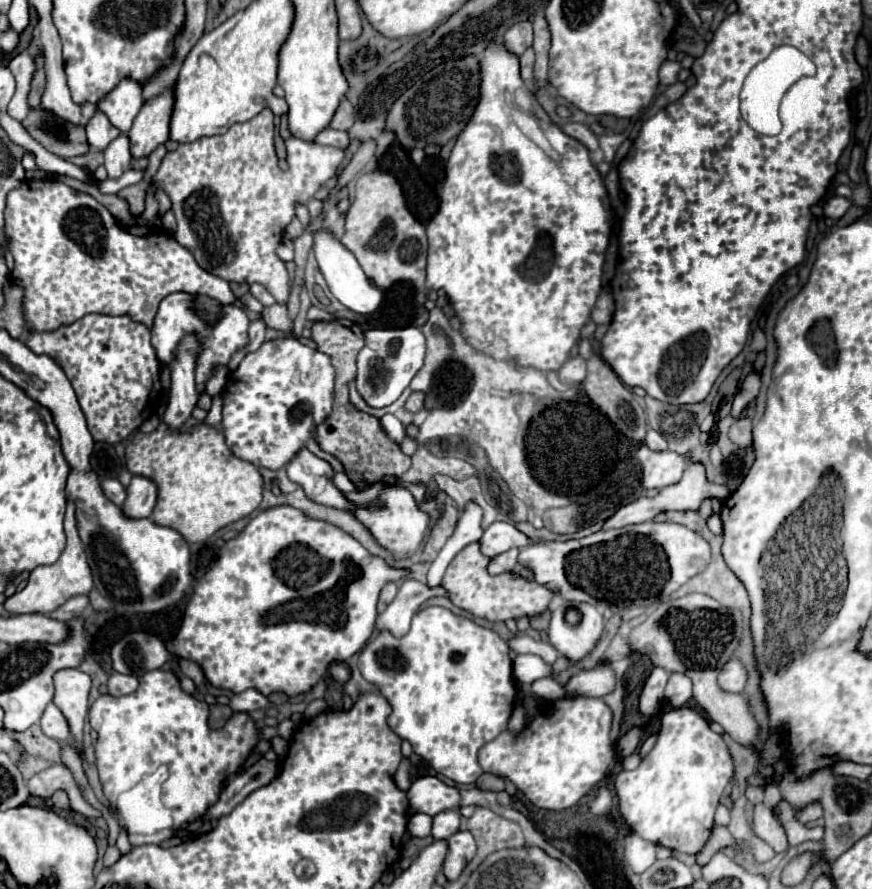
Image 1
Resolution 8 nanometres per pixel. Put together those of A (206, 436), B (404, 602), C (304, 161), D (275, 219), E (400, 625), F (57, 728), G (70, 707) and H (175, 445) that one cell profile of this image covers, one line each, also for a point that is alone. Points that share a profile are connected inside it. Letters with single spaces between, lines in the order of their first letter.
A H
B E
C D
F
G

